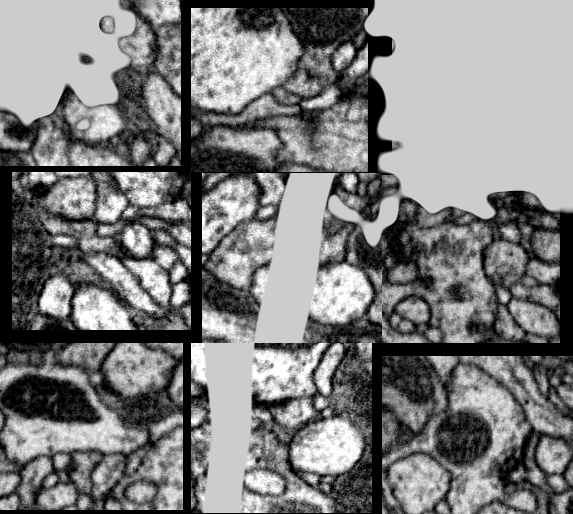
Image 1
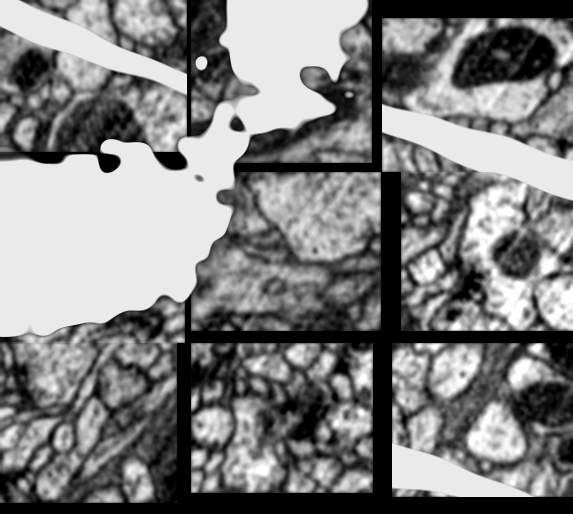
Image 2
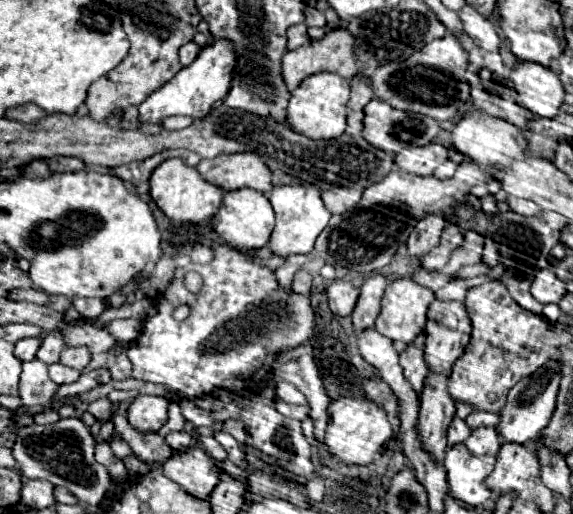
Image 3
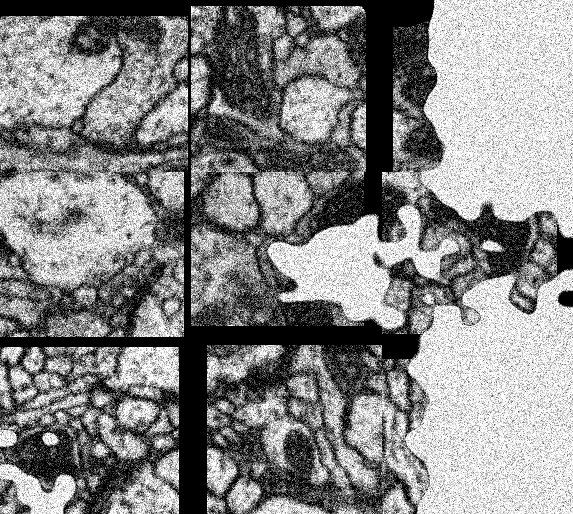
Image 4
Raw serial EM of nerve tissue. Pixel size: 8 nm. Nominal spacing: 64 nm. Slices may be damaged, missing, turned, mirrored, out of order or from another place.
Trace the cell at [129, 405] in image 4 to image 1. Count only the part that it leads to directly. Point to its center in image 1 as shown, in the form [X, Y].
[505, 262]

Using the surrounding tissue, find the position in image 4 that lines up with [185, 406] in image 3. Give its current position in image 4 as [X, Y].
[172, 410]

